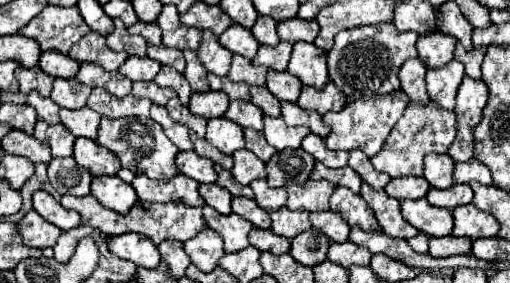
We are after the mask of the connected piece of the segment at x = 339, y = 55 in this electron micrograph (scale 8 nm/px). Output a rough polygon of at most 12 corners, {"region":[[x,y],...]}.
{"region":[[394,23],[336,35],[330,81],[348,99],[400,89],[418,35]]}

